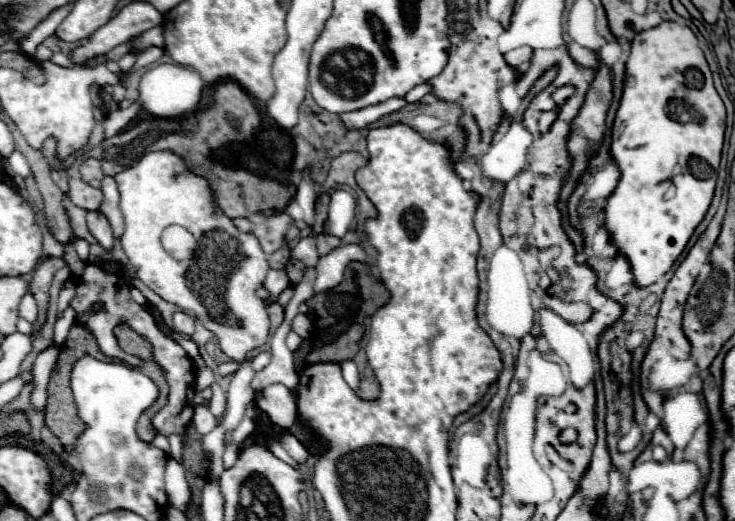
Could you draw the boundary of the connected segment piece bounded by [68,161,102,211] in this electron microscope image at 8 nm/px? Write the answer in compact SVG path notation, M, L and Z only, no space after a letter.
M76 161L70 169L68 169L68 183L70 183L70 191L68 197L74 201L74 205L88 209L88 211L96 211L100 201L102 201L102 191L96 187L90 187L82 181L80 171L78 171L80 161Z

